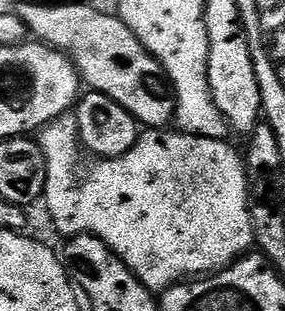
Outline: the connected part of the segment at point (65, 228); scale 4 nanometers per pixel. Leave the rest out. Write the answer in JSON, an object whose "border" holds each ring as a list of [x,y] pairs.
{"border":[[[68,112],[59,118],[54,118],[48,126],[38,131],[37,141],[45,152],[47,160],[47,179],[42,201],[47,202],[47,214],[55,225],[55,230],[63,234],[64,239],[76,238],[79,234],[95,234],[111,251],[149,288],[152,292],[162,292],[198,279],[200,276],[210,276],[226,266],[231,265],[237,258],[242,258],[255,246],[255,233],[251,219],[251,192],[247,189],[247,168],[245,158],[230,146],[230,141],[221,138],[202,138],[196,134],[185,134],[175,128],[147,128],[140,133],[135,141],[135,147],[120,158],[99,158],[95,162],[83,162],[85,151],[79,141],[79,122],[74,113]]]}

